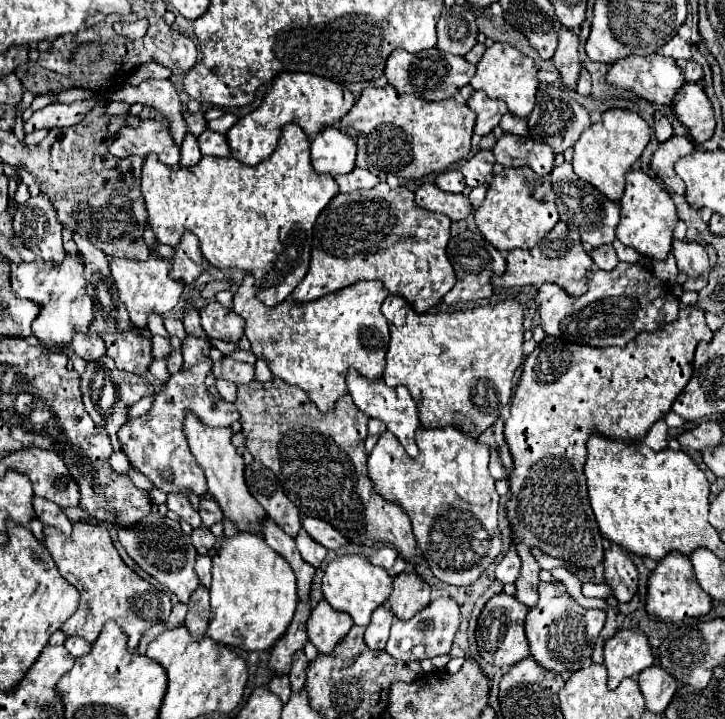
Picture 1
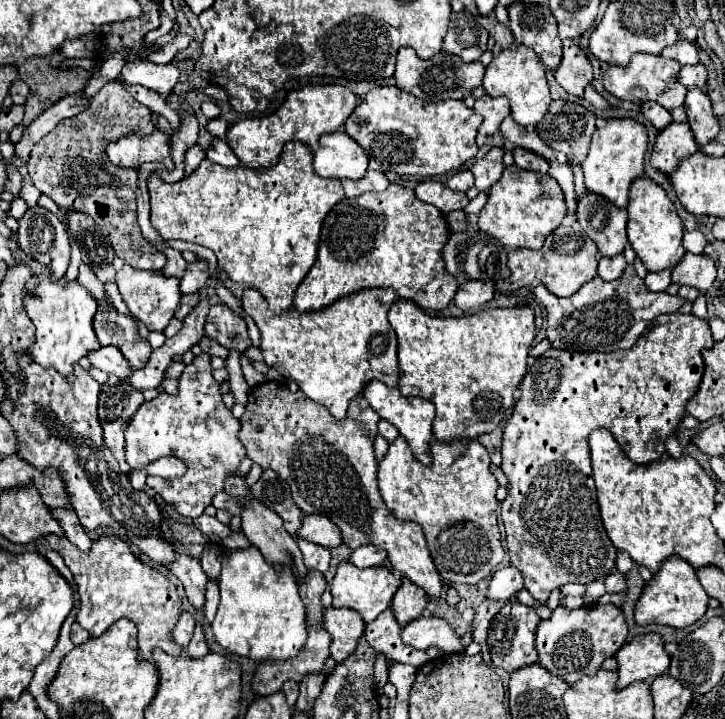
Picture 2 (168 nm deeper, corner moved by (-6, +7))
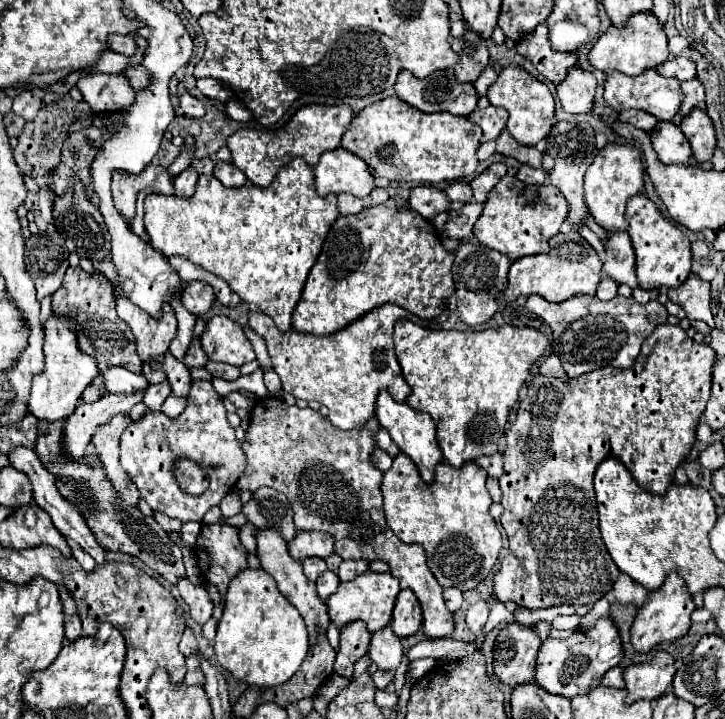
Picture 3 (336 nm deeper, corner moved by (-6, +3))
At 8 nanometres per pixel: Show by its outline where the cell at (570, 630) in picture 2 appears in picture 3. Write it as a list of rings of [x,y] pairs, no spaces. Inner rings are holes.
[[[602,616],[594,626],[576,628],[568,638],[548,638],[542,642],[536,658],[536,684],[552,694],[574,698],[596,688],[606,670],[620,664],[624,656],[618,626],[612,618]]]

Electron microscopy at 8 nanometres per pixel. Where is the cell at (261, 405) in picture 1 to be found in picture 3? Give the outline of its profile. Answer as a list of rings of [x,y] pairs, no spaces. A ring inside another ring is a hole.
[[[264,396],[256,398],[252,410],[250,410],[250,424],[244,434],[242,450],[246,454],[246,470],[238,480],[240,490],[256,492],[260,486],[270,486],[282,494],[292,504],[294,510],[294,524],[300,530],[322,530],[334,536],[334,552],[340,554],[344,560],[382,560],[388,562],[390,574],[400,580],[400,588],[410,588],[424,612],[424,634],[430,638],[442,638],[450,636],[454,630],[454,618],[448,612],[444,598],[442,598],[442,586],[436,582],[434,574],[430,572],[426,564],[426,554],[420,544],[406,544],[402,542],[386,524],[384,512],[382,512],[382,472],[372,464],[372,452],[378,448],[376,434],[380,430],[378,418],[372,416],[364,426],[356,430],[338,430],[332,426],[328,418],[324,418],[318,410],[312,408],[298,408],[286,404],[278,396]]]

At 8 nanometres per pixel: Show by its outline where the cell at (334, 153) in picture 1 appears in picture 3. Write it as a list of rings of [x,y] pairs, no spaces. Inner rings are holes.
[[[342,148],[328,150],[320,156],[320,162],[314,166],[314,178],[320,196],[330,192],[350,192],[362,198],[374,188],[374,178],[368,172],[368,166],[356,154]]]

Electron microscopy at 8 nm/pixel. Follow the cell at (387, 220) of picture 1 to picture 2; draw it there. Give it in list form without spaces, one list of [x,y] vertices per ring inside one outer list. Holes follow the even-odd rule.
[[[390,184],[384,192],[358,196],[356,202],[344,198],[322,224],[318,258],[296,290],[294,308],[298,312],[324,310],[336,300],[366,288],[394,288],[400,298],[416,302],[422,310],[442,310],[458,290],[456,278],[446,272],[440,258],[448,236],[448,224],[440,210],[420,202],[410,188]],[[382,214],[388,218],[388,226],[384,226],[386,218]],[[382,230],[384,234],[380,234]],[[378,234],[380,238],[376,238]]]

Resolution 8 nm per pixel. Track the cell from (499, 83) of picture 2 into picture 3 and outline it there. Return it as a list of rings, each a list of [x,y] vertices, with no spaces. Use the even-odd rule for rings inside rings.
[[[510,64],[500,74],[498,80],[488,88],[488,100],[494,106],[502,106],[508,110],[508,132],[516,138],[518,144],[534,146],[538,140],[546,138],[552,122],[554,122],[554,98],[548,90],[548,86],[540,80],[536,80],[532,74],[528,74],[522,66]]]

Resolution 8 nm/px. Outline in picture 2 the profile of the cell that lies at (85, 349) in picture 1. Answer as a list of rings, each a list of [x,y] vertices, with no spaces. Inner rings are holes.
[[[102,346],[100,350],[90,352],[88,360],[94,368],[98,368],[106,374],[112,374],[120,380],[124,380],[132,374],[132,368],[128,366],[128,360],[120,354],[120,350],[116,346]]]

